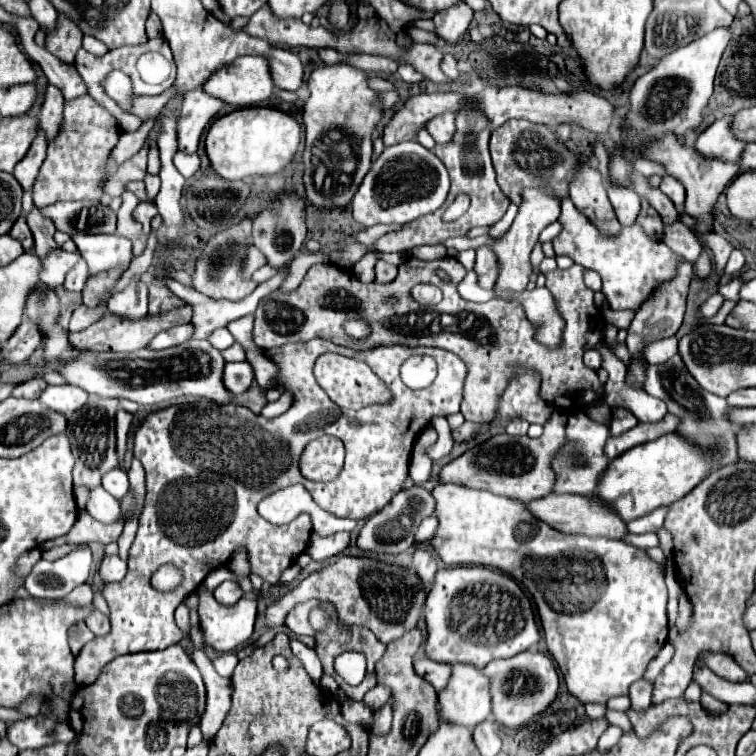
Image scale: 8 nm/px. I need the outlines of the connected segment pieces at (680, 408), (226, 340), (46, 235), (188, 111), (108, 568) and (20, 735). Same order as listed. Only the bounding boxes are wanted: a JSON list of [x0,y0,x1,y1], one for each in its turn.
[[643,356,739,466],[208,328,235,351],[27,208,59,256],[177,88,225,154],[99,556,127,582],[7,716,75,750]]

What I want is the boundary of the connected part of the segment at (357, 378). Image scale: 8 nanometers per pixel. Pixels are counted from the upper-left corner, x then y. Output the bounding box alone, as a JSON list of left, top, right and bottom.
[313,354,393,410]

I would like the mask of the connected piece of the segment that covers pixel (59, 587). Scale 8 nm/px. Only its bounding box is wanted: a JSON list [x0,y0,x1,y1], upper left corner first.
[25,546,91,598]

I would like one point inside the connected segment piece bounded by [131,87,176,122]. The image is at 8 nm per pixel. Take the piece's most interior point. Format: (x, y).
(144, 107)

